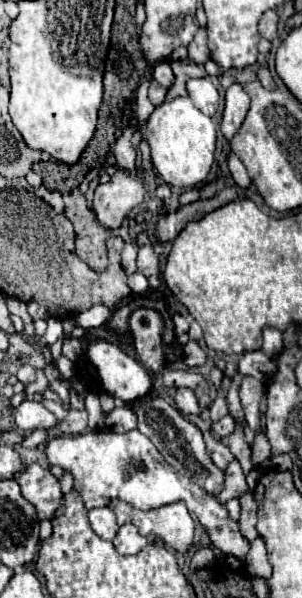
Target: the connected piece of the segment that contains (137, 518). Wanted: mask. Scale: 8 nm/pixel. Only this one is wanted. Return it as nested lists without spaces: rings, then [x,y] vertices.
[[[112,499],[108,507],[116,513],[118,525],[130,521],[138,527],[142,535],[156,535],[174,551],[184,553],[192,545],[194,521],[182,501],[150,511],[140,511],[120,499]]]

